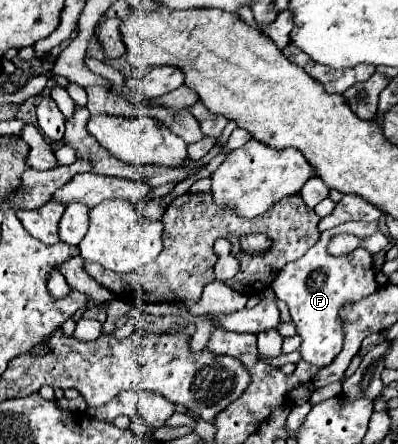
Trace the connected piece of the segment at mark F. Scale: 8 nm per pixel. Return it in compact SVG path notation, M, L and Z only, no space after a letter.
M377 221L347 222L323 231L319 241L303 257L299 257L293 263L287 263L281 275L273 281L271 289L279 299L283 299L289 305L291 319L295 321L297 333L303 339L301 355L307 363L317 367L327 367L341 353L341 347L343 347L343 321L339 317L341 307L345 307L345 303L353 303L355 299L365 299L373 291L377 291L373 255L367 249L359 247L347 255L333 257L327 251L331 237L346 233L365 238L377 231L379 231Z

